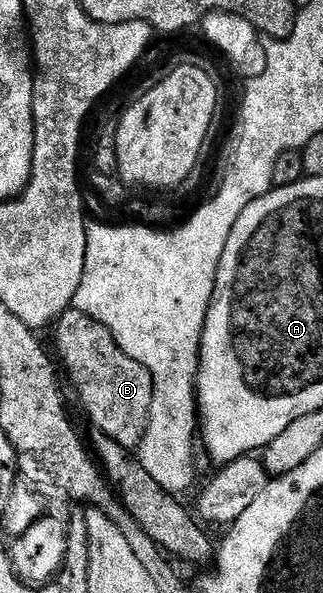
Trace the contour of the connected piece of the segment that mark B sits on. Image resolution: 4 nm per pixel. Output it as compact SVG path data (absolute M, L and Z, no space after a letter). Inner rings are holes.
M73 308L66 310L53 330L70 382L74 385L92 426L112 436L112 440L116 440L116 444L126 450L137 451L142 437L146 435L154 395L154 381L148 368L132 360L132 356L120 348L112 332L108 332L100 320L94 320L84 312Z

